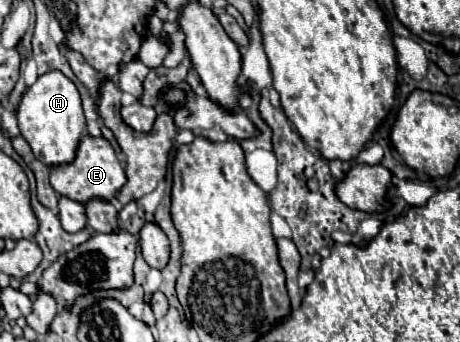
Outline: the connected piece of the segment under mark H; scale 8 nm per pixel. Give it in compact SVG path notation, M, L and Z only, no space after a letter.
M54 71L38 77L38 81L26 89L16 113L18 113L20 135L28 141L38 161L42 161L48 167L74 161L78 143L84 135L86 119L82 113L80 93L64 73Z

